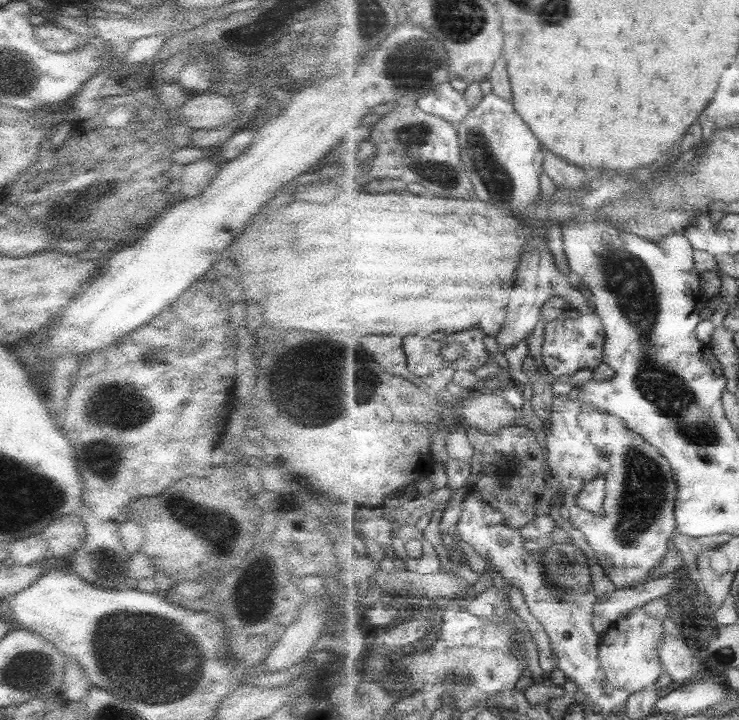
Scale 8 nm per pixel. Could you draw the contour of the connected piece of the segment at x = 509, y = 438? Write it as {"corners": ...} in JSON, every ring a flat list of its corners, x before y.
{"corners":[[526,423,506,427,492,434,472,429,468,434,475,445,473,472,470,482,468,482,468,488,472,493,479,495,485,502,490,503,493,508,503,511,508,524,512,527,521,529,532,520,549,515,552,508,554,508,554,504,560,498,563,499,563,503,565,502,566,494,562,489,562,483,560,483,558,477,552,475,552,467,550,467,548,456,546,458,547,448,544,448,544,444,538,440,536,432,532,428,528,428]]}

